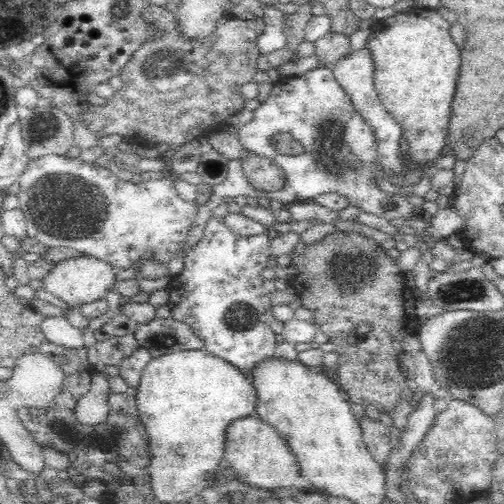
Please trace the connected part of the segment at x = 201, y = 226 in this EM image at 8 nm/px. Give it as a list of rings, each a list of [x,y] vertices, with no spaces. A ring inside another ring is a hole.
[[[329,67],[316,68],[316,71],[303,72],[298,76],[287,76],[273,83],[268,98],[260,103],[253,117],[238,132],[241,145],[256,153],[260,158],[273,160],[285,172],[285,183],[279,191],[265,193],[252,188],[243,175],[239,164],[230,165],[228,178],[212,187],[208,203],[199,207],[198,217],[188,233],[186,242],[180,246],[180,252],[168,264],[169,277],[174,278],[184,269],[187,252],[204,236],[208,220],[218,205],[226,197],[266,198],[278,200],[286,208],[290,204],[312,200],[326,192],[336,192],[346,196],[350,206],[360,212],[382,216],[388,221],[398,218],[415,217],[417,209],[407,202],[406,196],[395,196],[380,190],[378,176],[382,174],[382,163],[378,159],[378,139],[372,125],[364,115],[354,107],[352,97],[344,91],[340,81],[336,81]],[[286,131],[299,141],[304,152],[298,156],[276,154],[271,146],[271,136],[275,132]]]

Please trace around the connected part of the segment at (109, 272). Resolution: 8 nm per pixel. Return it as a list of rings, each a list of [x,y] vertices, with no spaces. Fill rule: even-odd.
[[[82,256],[59,262],[53,272],[43,281],[43,287],[62,302],[74,307],[90,304],[96,300],[104,299],[106,294],[113,291],[117,284],[116,269],[102,260]]]

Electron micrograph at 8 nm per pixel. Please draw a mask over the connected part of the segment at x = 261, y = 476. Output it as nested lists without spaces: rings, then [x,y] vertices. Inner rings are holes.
[[[246,417],[234,420],[227,428],[225,440],[225,449],[223,458],[227,465],[232,467],[235,476],[240,482],[249,485],[252,488],[260,488],[264,491],[275,492],[277,488],[288,488],[294,484],[294,480],[300,477],[299,464],[294,453],[283,439],[283,436],[265,420],[258,417]]]

